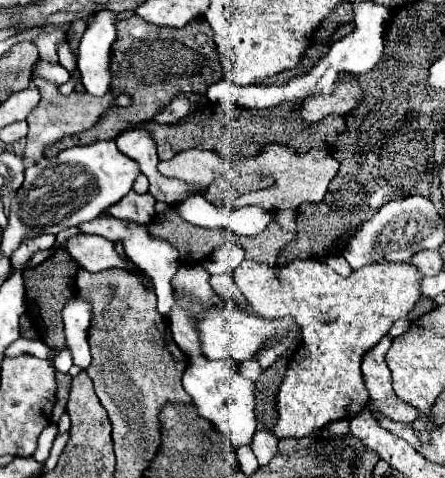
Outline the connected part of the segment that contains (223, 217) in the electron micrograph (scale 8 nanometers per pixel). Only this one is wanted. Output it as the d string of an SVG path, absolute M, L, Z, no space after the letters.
M189 197L177 205L179 215L199 227L217 229L231 229L237 235L257 235L261 233L271 221L273 213L259 209L259 207L215 207L207 203L205 197Z

